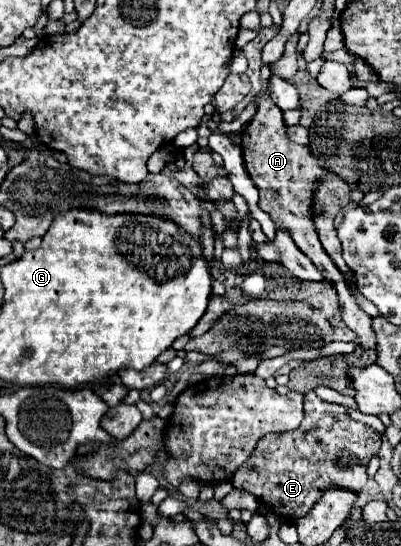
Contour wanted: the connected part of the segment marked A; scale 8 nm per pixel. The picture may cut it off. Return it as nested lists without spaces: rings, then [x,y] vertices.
[[[270,82],[264,90],[260,90],[254,98],[256,114],[242,130],[242,156],[244,156],[244,168],[248,176],[252,178],[254,186],[260,190],[260,202],[258,206],[270,214],[276,228],[286,228],[292,234],[292,240],[296,246],[314,262],[314,266],[322,272],[326,280],[330,280],[336,286],[338,298],[340,298],[340,310],[342,320],[348,328],[352,328],[358,336],[358,344],[362,348],[374,348],[376,336],[370,326],[370,316],[356,304],[354,296],[350,294],[348,282],[344,274],[336,268],[336,264],[330,260],[328,254],[324,254],[324,248],[318,240],[316,228],[312,226],[312,186],[320,174],[324,174],[324,168],[318,164],[318,160],[310,154],[306,146],[300,146],[286,136],[286,124],[284,124],[283,112],[270,98]]]

